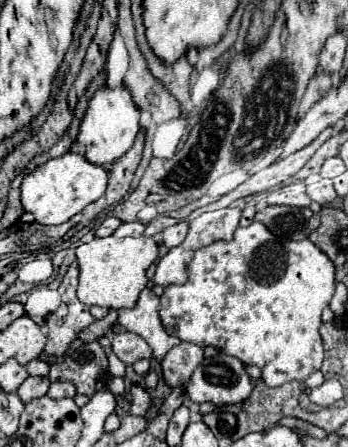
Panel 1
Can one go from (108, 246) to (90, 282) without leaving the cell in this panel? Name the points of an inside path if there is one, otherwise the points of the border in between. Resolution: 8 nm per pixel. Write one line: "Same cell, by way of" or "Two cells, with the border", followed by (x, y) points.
Same cell, by way of (91, 261)

